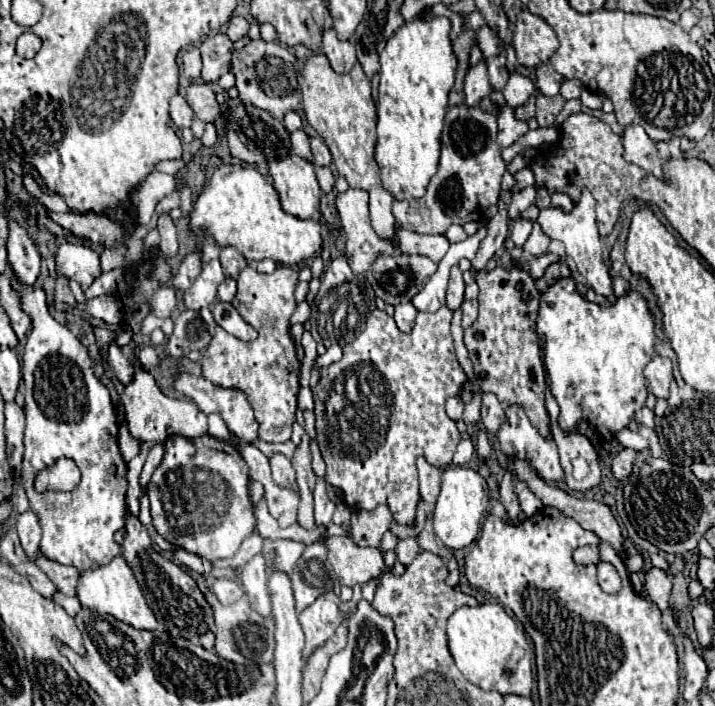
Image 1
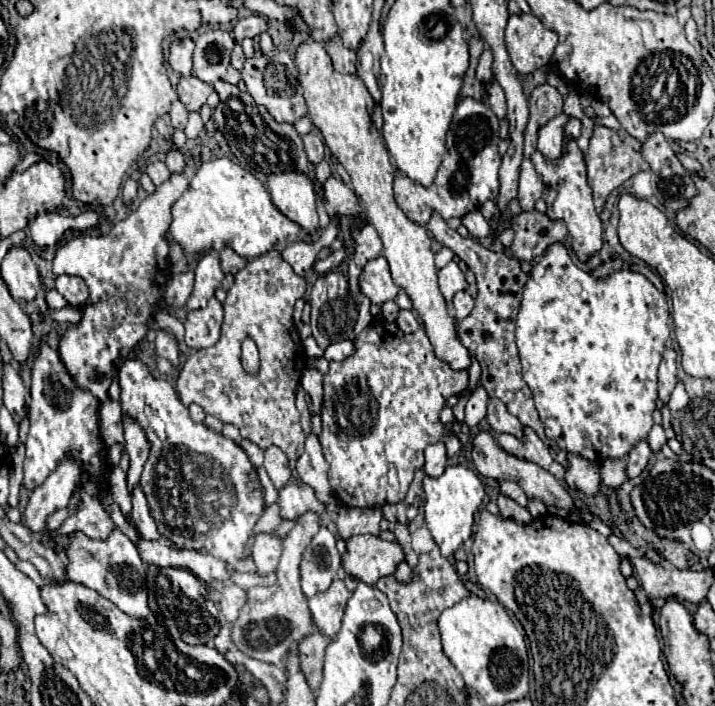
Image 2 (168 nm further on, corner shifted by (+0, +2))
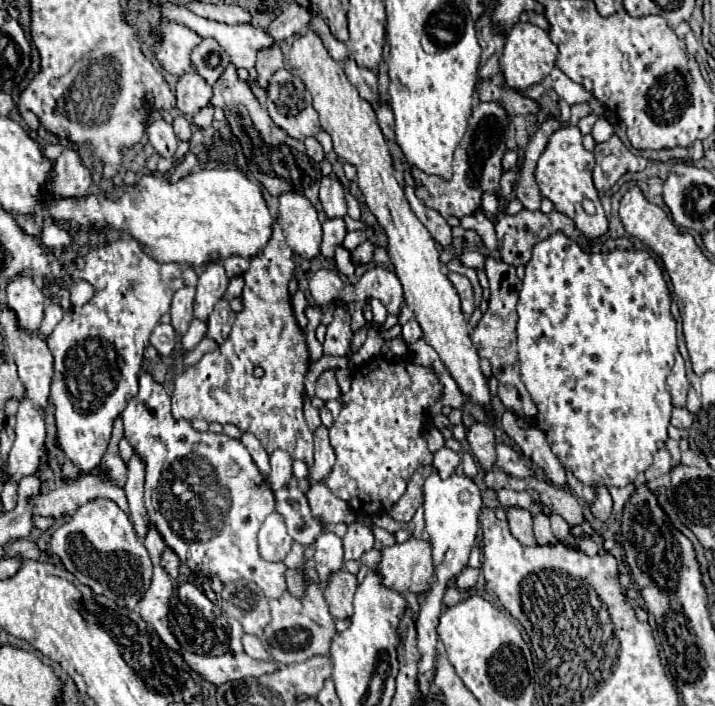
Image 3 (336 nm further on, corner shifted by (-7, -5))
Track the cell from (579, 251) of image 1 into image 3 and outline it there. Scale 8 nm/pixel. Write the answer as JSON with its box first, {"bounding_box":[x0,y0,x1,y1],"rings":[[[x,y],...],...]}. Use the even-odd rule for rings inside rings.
{"bounding_box":[535,126,607,242],"rings":[[[577,126],[559,128],[549,138],[549,144],[537,162],[535,178],[537,178],[541,194],[553,202],[555,210],[569,216],[575,222],[575,226],[581,230],[583,238],[587,242],[593,242],[607,232],[607,218],[605,218],[599,194],[591,180],[591,170],[595,166],[595,158],[593,158],[593,152],[587,152],[583,148],[581,138],[583,136]],[[593,210],[595,214],[592,214]]]}

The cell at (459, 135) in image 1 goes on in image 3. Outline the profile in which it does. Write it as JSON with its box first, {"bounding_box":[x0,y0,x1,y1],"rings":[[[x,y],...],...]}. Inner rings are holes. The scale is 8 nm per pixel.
{"bounding_box":[411,102,509,218],"rings":[[[479,102],[473,108],[467,132],[455,150],[451,180],[443,182],[435,176],[427,176],[425,172],[421,172],[417,168],[411,170],[411,176],[415,178],[417,198],[423,200],[425,206],[441,212],[443,218],[449,218],[449,216],[463,218],[463,216],[473,214],[477,208],[481,208],[483,192],[489,192],[489,194],[499,198],[499,178],[503,174],[501,160],[503,160],[503,154],[507,150],[505,148],[507,124],[509,124],[509,116],[499,104]]]}

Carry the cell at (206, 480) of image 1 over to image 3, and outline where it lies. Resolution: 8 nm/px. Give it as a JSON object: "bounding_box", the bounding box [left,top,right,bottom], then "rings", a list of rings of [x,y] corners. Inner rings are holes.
{"bounding_box":[121,372,287,598],"rings":[[[147,372],[139,376],[139,392],[129,400],[121,416],[125,422],[125,438],[133,450],[141,454],[147,468],[145,508],[149,512],[149,520],[155,524],[165,544],[179,556],[181,564],[205,578],[219,576],[223,582],[255,582],[267,598],[281,596],[287,590],[285,564],[265,562],[257,550],[257,532],[265,518],[275,510],[273,490],[267,478],[257,470],[241,440],[233,440],[225,434],[199,432],[189,420],[173,420],[171,396]]]}

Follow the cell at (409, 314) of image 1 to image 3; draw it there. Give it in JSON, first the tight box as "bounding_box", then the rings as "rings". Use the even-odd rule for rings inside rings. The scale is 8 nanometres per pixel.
{"bounding_box":[403,318,423,344],"rings":[[[413,318],[413,320],[409,320],[407,324],[403,324],[403,340],[405,340],[405,344],[415,344],[421,336],[423,336],[423,332],[421,332],[421,326],[417,324],[417,320]]]}

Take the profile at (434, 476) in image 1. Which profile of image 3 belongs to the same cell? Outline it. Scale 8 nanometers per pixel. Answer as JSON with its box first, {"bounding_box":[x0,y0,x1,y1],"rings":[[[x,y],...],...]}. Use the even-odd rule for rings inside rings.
{"bounding_box":[433,446,461,480],"rings":[[[443,446],[441,450],[437,450],[437,452],[435,452],[433,468],[439,472],[439,476],[441,476],[443,480],[447,480],[447,478],[455,472],[455,468],[459,466],[459,462],[461,462],[459,454],[457,454],[457,452],[453,452],[451,448]]]}

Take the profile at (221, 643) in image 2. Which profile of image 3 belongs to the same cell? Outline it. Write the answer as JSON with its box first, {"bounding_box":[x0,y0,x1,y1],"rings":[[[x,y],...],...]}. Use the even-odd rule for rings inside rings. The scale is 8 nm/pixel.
{"bounding_box":[243,634,269,660],"rings":[[[243,634],[243,650],[245,650],[245,654],[253,656],[255,660],[269,660],[269,654],[261,646],[259,638],[253,634]]]}

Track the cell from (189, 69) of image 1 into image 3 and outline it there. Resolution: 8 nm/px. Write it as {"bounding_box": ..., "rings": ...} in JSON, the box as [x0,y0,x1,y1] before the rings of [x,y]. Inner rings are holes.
{"bounding_box":[157,22,203,76],"rings":[[[165,22],[159,26],[159,32],[163,34],[163,40],[159,42],[157,58],[161,66],[175,76],[183,76],[185,72],[193,72],[191,66],[191,50],[203,40],[199,34],[189,30],[183,24],[177,22]]]}

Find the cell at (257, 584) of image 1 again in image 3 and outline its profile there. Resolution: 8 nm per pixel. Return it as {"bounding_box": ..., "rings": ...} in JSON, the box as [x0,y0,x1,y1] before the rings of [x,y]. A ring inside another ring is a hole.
{"bounding_box":[259,512,291,562],"rings":[[[273,512],[267,516],[259,530],[259,552],[269,562],[283,562],[291,548],[291,536],[287,534],[281,514]]]}

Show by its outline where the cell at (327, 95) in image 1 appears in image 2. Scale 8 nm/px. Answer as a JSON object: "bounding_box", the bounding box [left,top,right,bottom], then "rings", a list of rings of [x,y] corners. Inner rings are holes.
{"bounding_box":[294,41,470,369],"rings":[[[318,41],[300,43],[296,47],[294,63],[298,69],[298,81],[304,89],[304,99],[308,103],[308,117],[322,131],[324,143],[332,151],[332,155],[344,165],[352,179],[352,189],[358,195],[366,219],[378,231],[384,257],[390,265],[394,283],[406,291],[412,301],[412,309],[418,313],[420,323],[434,347],[438,359],[446,361],[452,369],[468,369],[470,353],[460,343],[456,333],[456,319],[450,317],[446,309],[446,301],[438,289],[436,281],[436,265],[434,253],[430,249],[432,241],[426,233],[426,227],[408,219],[406,213],[396,205],[392,193],[392,173],[394,167],[390,163],[388,151],[382,143],[380,133],[372,123],[372,107],[374,101],[358,75],[342,75],[332,67],[330,55],[324,45]]]}

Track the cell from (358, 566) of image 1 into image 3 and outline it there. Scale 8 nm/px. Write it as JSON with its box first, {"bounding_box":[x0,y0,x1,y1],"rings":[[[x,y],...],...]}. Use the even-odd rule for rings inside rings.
{"bounding_box":[375,540,433,592],"rings":[[[407,540],[381,550],[381,560],[375,566],[385,588],[397,592],[427,592],[433,580],[431,544],[423,540]]]}

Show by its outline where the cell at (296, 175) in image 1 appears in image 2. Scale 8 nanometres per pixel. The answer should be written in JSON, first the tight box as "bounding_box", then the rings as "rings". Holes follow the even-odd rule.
{"bounding_box":[268,173,318,235],"rings":[[[278,173],[268,177],[268,193],[272,203],[308,235],[318,229],[314,183],[302,173]]]}

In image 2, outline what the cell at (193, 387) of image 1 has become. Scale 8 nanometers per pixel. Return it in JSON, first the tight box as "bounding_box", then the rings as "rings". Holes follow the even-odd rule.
{"bounding_box":[156,329,180,367],"rings":[[[162,329],[156,331],[156,353],[160,357],[170,359],[170,363],[174,367],[178,367],[178,363],[180,363],[180,351],[178,351],[178,341],[176,341],[176,337],[172,333],[162,331]]]}

